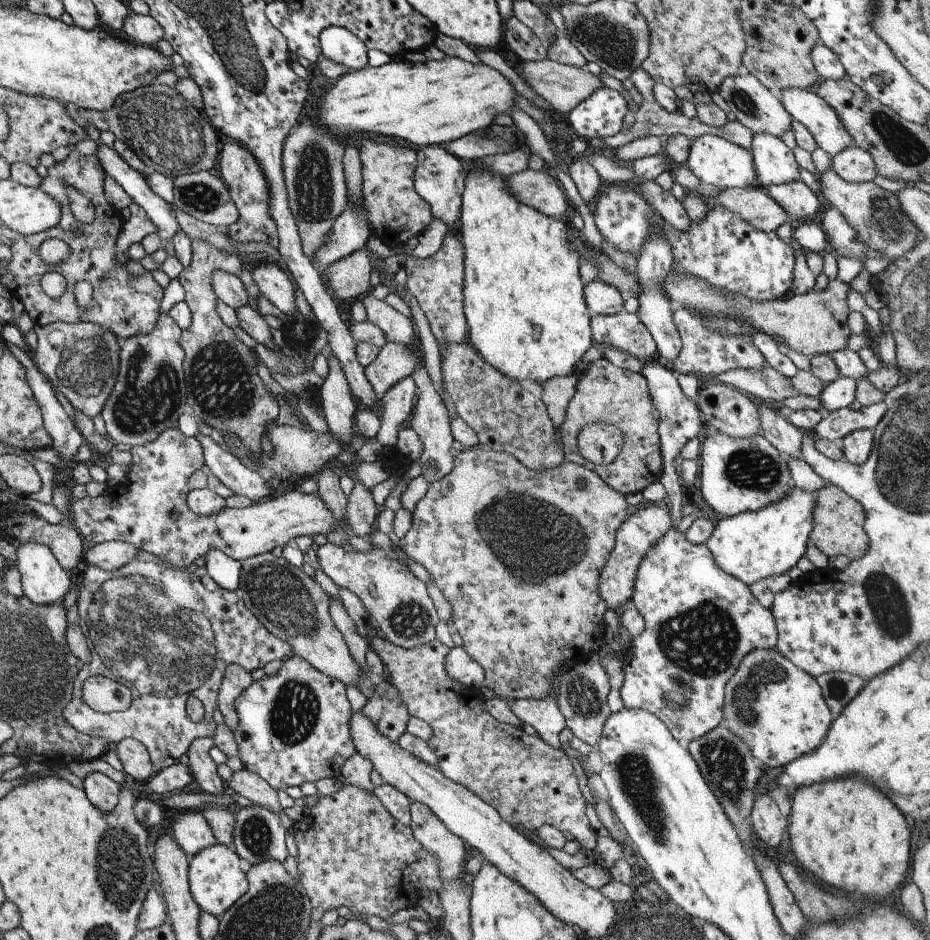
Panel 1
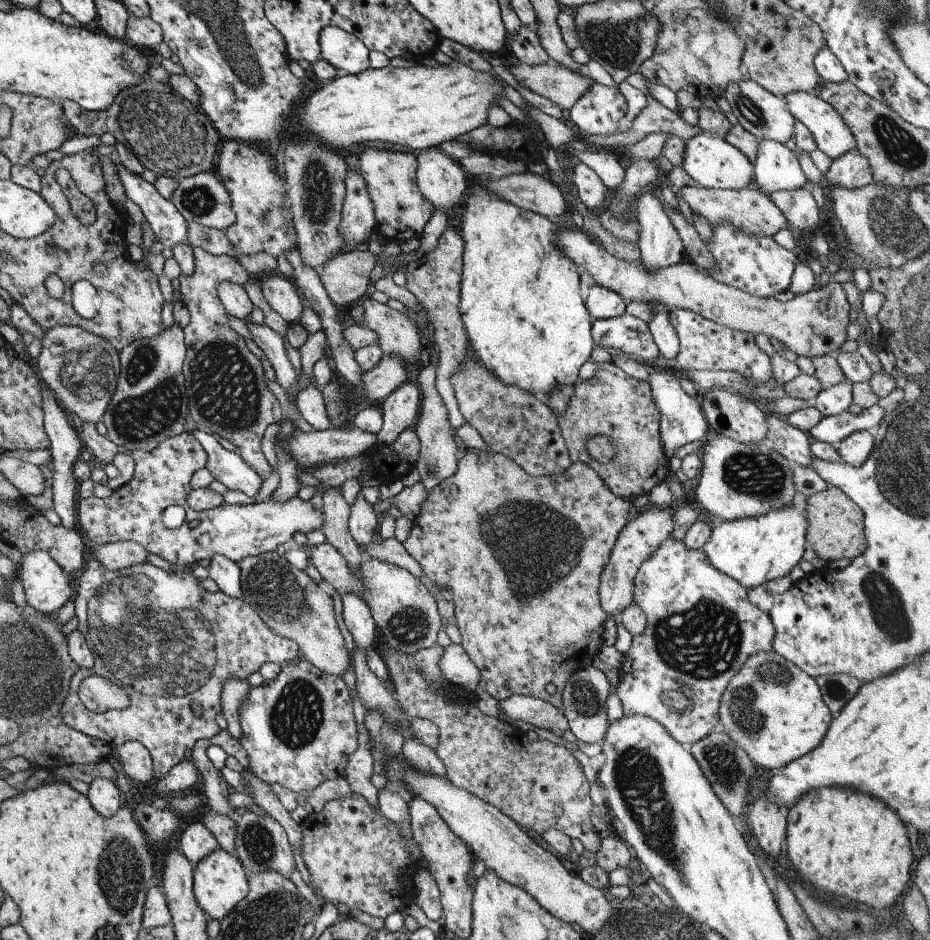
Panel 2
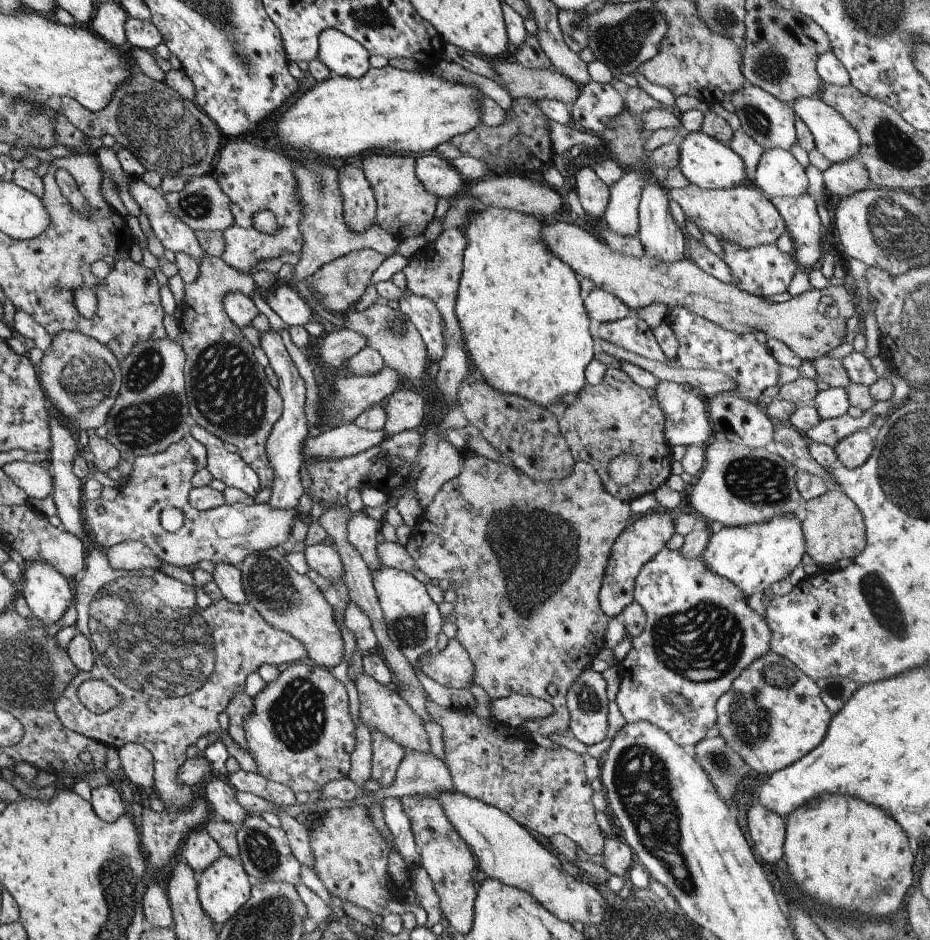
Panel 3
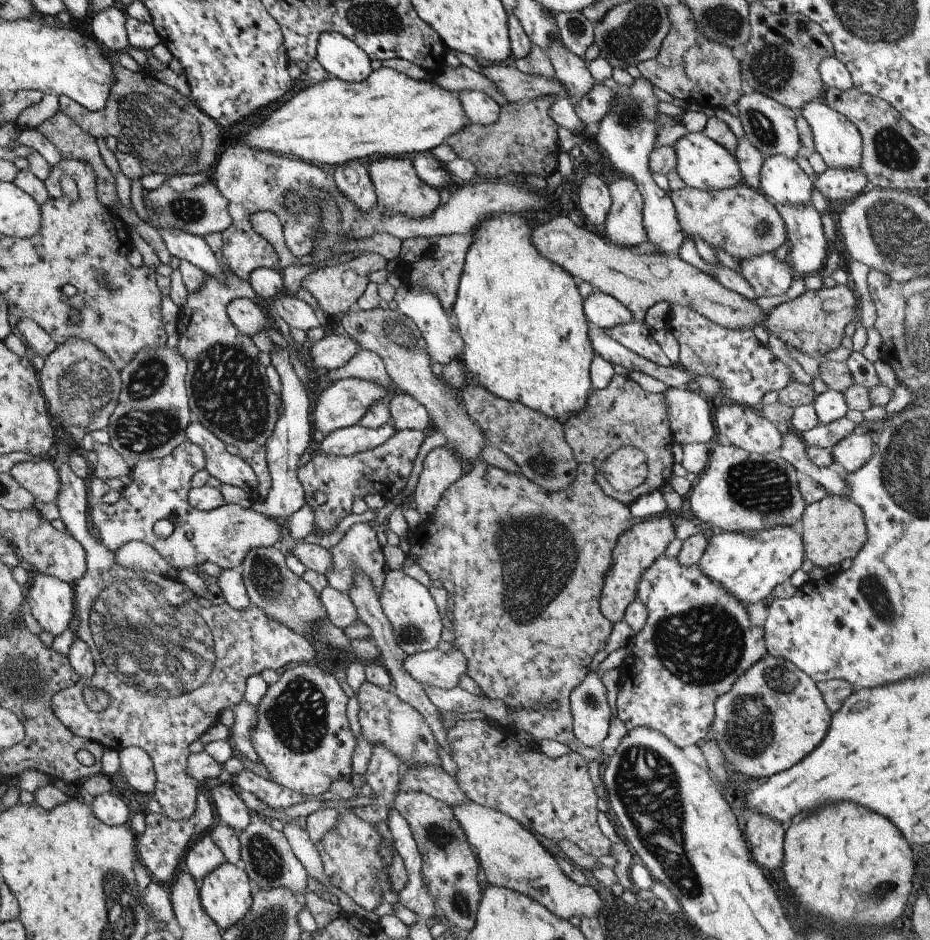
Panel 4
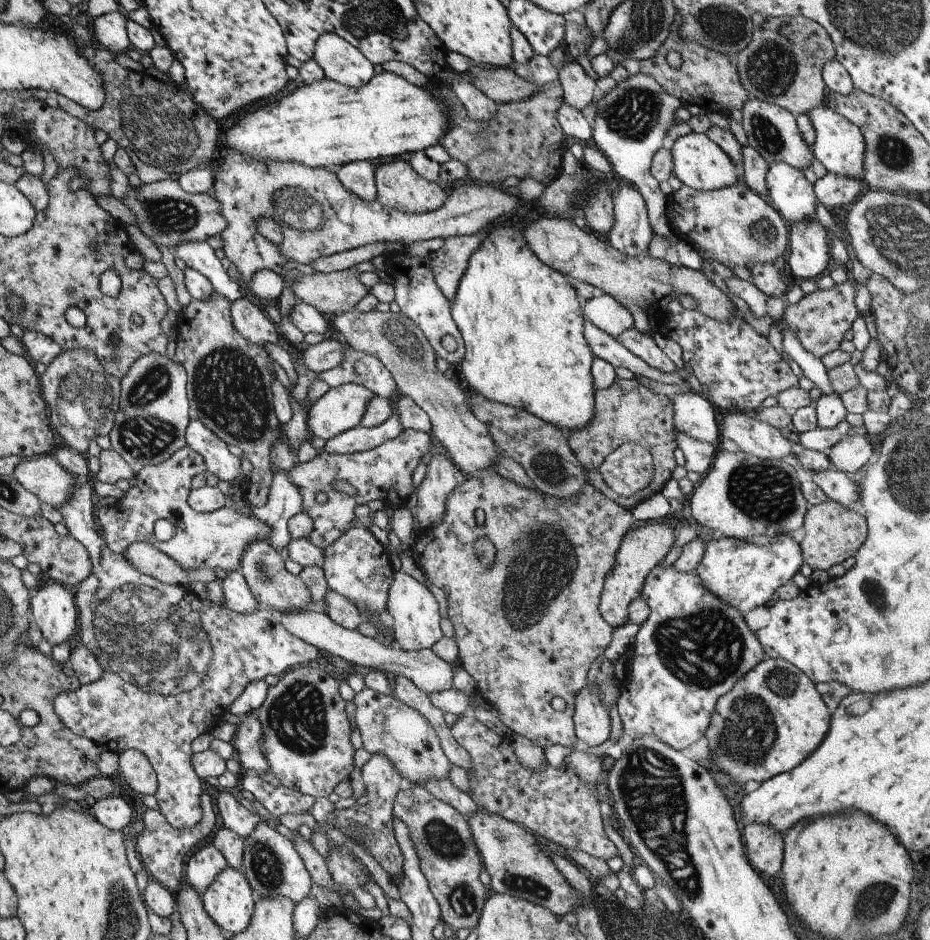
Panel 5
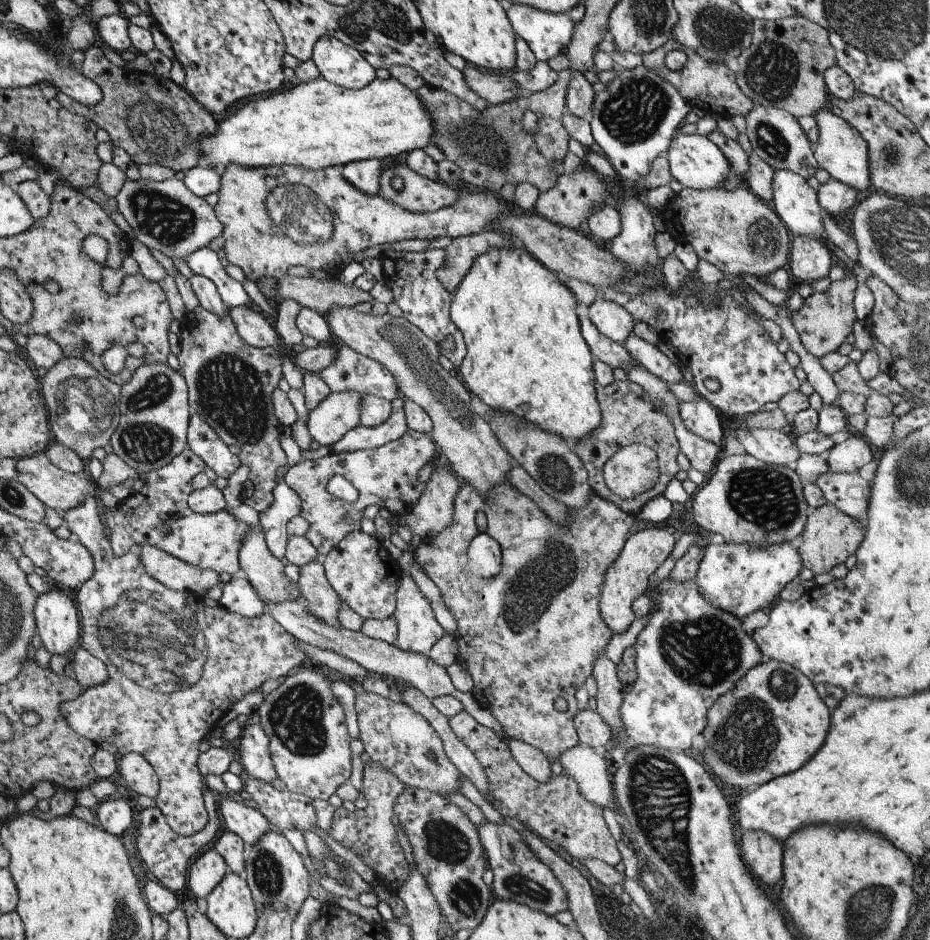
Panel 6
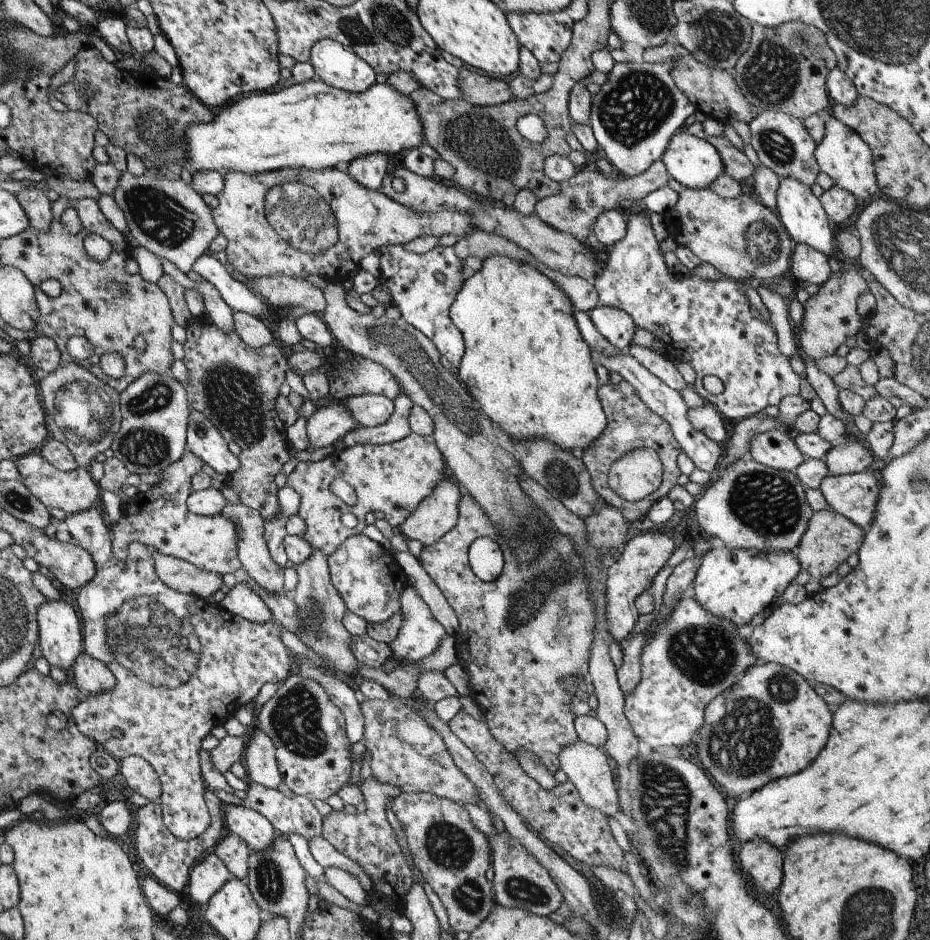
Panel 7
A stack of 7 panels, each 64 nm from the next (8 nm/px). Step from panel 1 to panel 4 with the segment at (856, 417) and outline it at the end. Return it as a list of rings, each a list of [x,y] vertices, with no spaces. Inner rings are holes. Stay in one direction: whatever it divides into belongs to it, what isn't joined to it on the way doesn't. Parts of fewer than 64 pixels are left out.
[[[845,416],[829,422],[829,424],[818,423],[813,428],[800,434],[805,447],[817,446],[819,448],[830,449],[842,438],[864,428],[864,423],[859,428]]]

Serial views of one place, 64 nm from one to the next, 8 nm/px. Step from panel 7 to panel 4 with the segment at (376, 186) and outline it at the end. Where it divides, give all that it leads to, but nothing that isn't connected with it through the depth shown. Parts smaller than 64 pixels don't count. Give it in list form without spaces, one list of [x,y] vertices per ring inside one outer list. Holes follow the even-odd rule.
[[[347,161],[346,164],[337,165],[331,173],[337,192],[353,202],[359,212],[369,212],[376,207],[376,194],[365,166]]]

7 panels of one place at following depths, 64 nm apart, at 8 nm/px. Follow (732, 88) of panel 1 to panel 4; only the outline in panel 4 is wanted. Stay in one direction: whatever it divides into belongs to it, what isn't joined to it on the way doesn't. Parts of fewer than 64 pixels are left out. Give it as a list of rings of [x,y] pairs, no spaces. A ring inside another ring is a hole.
[[[752,90],[749,94],[739,96],[739,100],[735,104],[738,110],[737,118],[741,123],[744,137],[759,150],[764,159],[771,155],[783,154],[783,156],[795,160],[797,153],[802,152],[797,129],[795,128],[796,111],[778,104],[778,102],[755,92],[755,90]]]

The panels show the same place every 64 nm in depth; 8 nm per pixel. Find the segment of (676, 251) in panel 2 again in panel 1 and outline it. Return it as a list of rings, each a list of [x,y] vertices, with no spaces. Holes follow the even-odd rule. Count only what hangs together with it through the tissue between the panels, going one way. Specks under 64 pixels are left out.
[[[653,228],[653,232],[649,232],[649,238],[641,244],[641,250],[636,256],[634,273],[637,276],[637,284],[639,284],[639,296],[636,297],[638,310],[635,314],[655,343],[655,356],[661,356],[671,362],[679,354],[681,348],[680,336],[675,324],[673,324],[673,318],[671,318],[674,305],[665,296],[665,290],[663,290],[663,280],[671,269],[673,256],[671,256],[671,250],[669,250],[671,246],[663,238],[659,238],[657,234],[661,234],[661,232],[657,232],[657,228]]]

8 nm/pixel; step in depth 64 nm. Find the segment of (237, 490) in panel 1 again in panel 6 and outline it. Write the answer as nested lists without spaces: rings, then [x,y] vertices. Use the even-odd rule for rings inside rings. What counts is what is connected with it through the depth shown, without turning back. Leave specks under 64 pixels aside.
[[[197,414],[188,420],[186,447],[221,478],[229,478],[240,467],[240,460],[229,452],[227,443]]]

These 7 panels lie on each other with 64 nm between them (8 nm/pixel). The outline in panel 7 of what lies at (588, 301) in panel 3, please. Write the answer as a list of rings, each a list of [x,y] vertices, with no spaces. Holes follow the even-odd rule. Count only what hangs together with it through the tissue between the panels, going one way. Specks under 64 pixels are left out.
[[[593,306],[588,312],[589,320],[597,332],[618,350],[625,351],[632,342],[636,326],[629,314],[613,306]]]

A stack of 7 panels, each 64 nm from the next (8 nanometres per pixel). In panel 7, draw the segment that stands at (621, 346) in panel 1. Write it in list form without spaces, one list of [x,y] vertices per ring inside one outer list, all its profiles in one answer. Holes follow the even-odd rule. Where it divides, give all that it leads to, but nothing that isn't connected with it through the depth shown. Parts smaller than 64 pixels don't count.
[[[632,343],[626,347],[625,352],[635,358],[653,376],[667,384],[669,388],[679,392],[679,390],[683,390],[687,386],[681,374],[677,372],[674,363],[671,362],[667,355],[651,352],[651,350],[643,348],[643,346],[637,346],[637,344]]]

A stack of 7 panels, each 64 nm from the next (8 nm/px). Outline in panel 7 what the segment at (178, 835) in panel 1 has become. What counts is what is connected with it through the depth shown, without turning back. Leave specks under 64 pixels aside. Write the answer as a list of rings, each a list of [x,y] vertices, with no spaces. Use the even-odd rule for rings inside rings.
[[[214,853],[208,854],[188,872],[187,898],[201,906],[231,878],[231,873]]]

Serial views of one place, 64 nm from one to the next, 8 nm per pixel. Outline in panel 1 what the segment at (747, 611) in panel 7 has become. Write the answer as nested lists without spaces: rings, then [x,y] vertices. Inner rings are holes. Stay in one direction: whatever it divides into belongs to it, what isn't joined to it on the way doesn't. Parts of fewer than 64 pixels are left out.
[[[792,485],[781,500],[757,512],[741,512],[719,519],[711,536],[704,542],[705,547],[713,554],[713,560],[721,570],[745,585],[786,573],[805,554],[812,529],[813,508],[815,492],[805,492]]]

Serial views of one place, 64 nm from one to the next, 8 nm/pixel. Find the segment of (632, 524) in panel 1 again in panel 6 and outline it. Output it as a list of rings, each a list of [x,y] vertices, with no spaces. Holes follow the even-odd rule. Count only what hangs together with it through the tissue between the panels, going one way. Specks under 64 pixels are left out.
[[[645,528],[628,534],[621,548],[621,552],[613,561],[613,564],[605,571],[600,596],[598,598],[598,609],[607,625],[614,634],[621,634],[627,630],[627,626],[633,622],[633,610],[631,603],[634,598],[643,595],[650,586],[650,577],[657,567],[669,556],[674,540],[673,534],[669,534],[666,528]]]

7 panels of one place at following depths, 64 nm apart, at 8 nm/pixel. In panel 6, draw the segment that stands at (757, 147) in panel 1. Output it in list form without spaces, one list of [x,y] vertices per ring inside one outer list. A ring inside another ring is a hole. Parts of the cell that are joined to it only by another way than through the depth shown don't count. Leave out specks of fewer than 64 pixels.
[[[783,168],[773,170],[771,192],[771,207],[791,236],[811,236],[811,238],[815,238],[819,242],[826,242],[828,245],[823,224],[821,224],[821,212],[823,210],[817,202],[816,192],[807,185],[804,178],[791,172],[791,170],[783,170]]]

